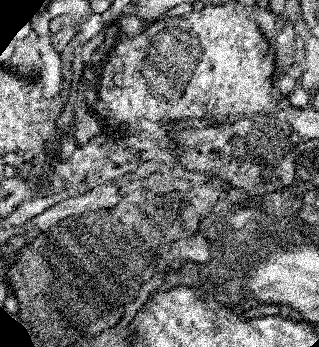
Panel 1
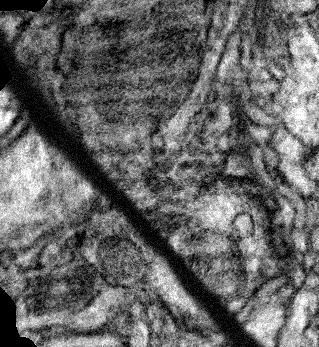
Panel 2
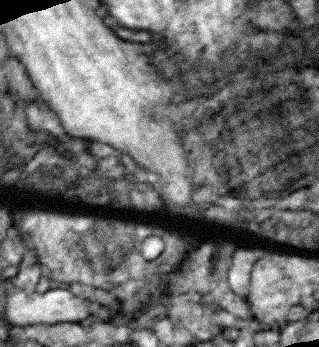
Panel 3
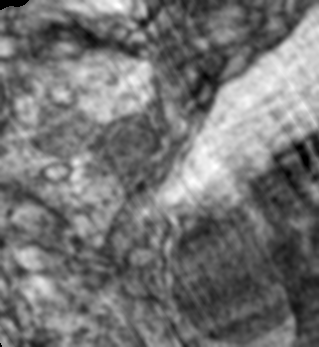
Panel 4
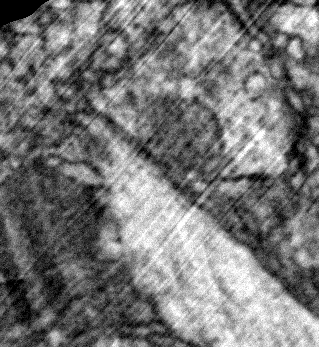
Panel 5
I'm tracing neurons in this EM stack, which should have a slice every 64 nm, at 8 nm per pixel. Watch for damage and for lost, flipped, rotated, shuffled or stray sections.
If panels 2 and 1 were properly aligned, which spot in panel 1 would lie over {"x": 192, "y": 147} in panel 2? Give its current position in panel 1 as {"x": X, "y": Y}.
{"x": 97, "y": 175}

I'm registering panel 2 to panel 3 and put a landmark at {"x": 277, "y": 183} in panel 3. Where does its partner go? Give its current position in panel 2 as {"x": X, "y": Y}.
{"x": 190, "y": 59}

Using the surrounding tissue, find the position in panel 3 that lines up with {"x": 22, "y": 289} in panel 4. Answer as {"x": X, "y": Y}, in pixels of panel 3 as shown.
{"x": 262, "y": 306}

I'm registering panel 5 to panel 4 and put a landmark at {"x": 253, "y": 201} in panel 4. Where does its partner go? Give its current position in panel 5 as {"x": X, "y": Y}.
{"x": 105, "y": 266}

